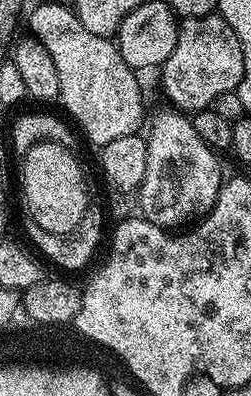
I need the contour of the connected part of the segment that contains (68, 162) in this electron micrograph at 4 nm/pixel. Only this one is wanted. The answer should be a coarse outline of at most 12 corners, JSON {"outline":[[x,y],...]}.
{"outline":[[53,142],[21,157],[31,223],[68,235],[89,206],[78,154]]}

